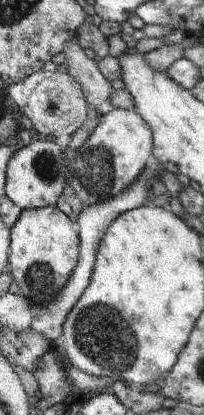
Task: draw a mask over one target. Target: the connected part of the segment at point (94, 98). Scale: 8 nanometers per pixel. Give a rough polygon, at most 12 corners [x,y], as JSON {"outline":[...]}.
{"outline":[[76,36],[68,40],[64,66],[88,104],[104,113],[113,88],[85,55]]}

